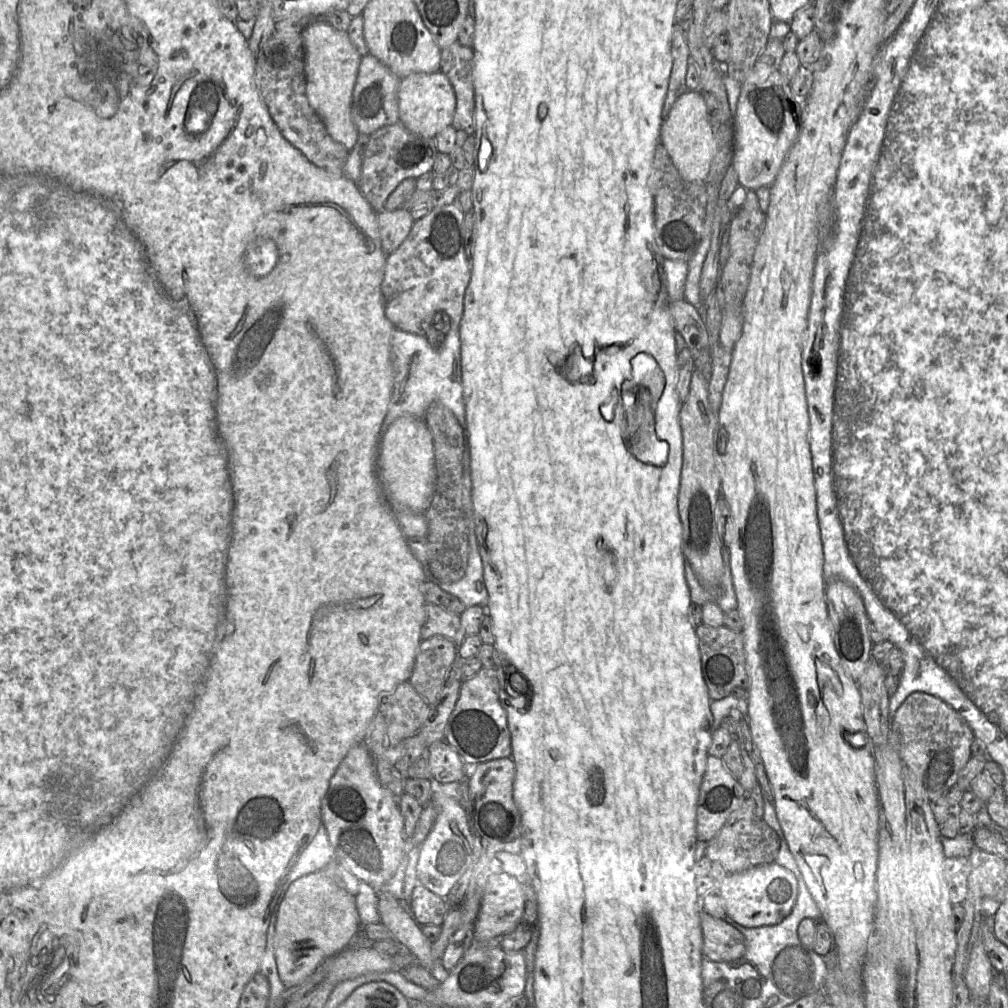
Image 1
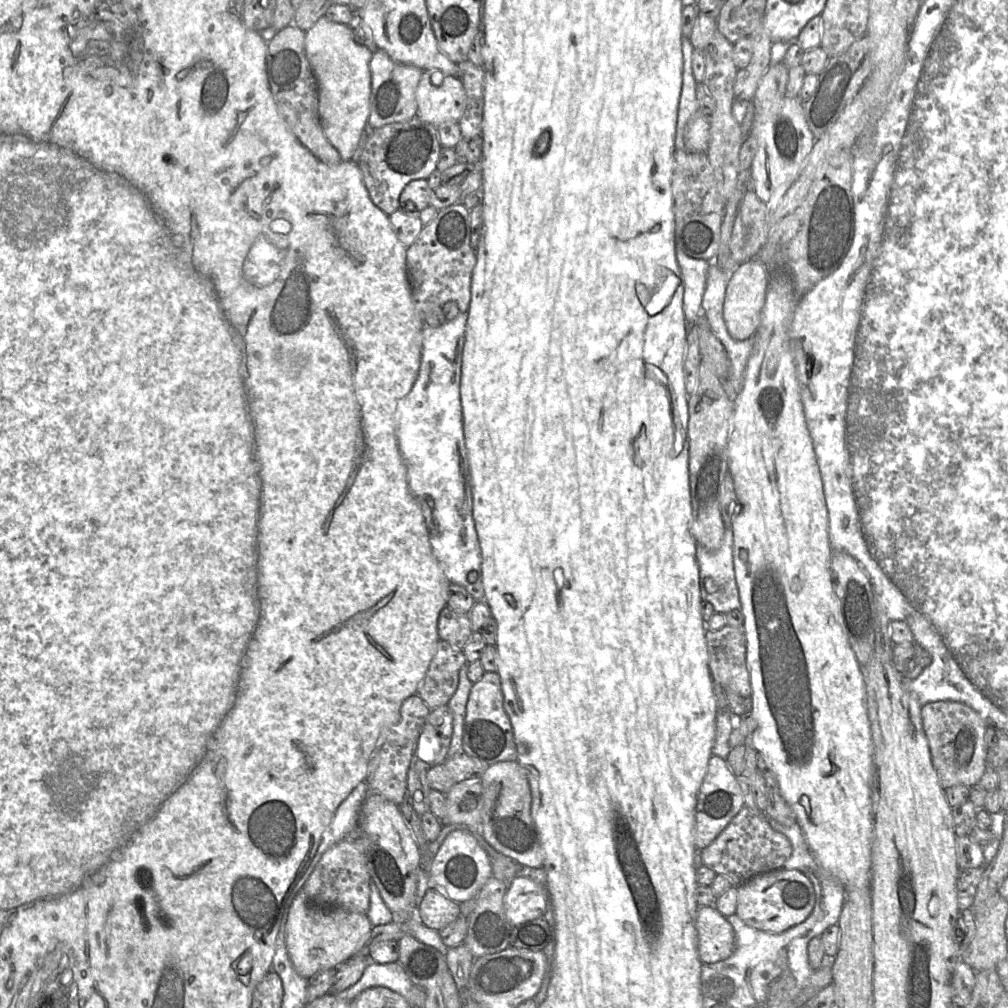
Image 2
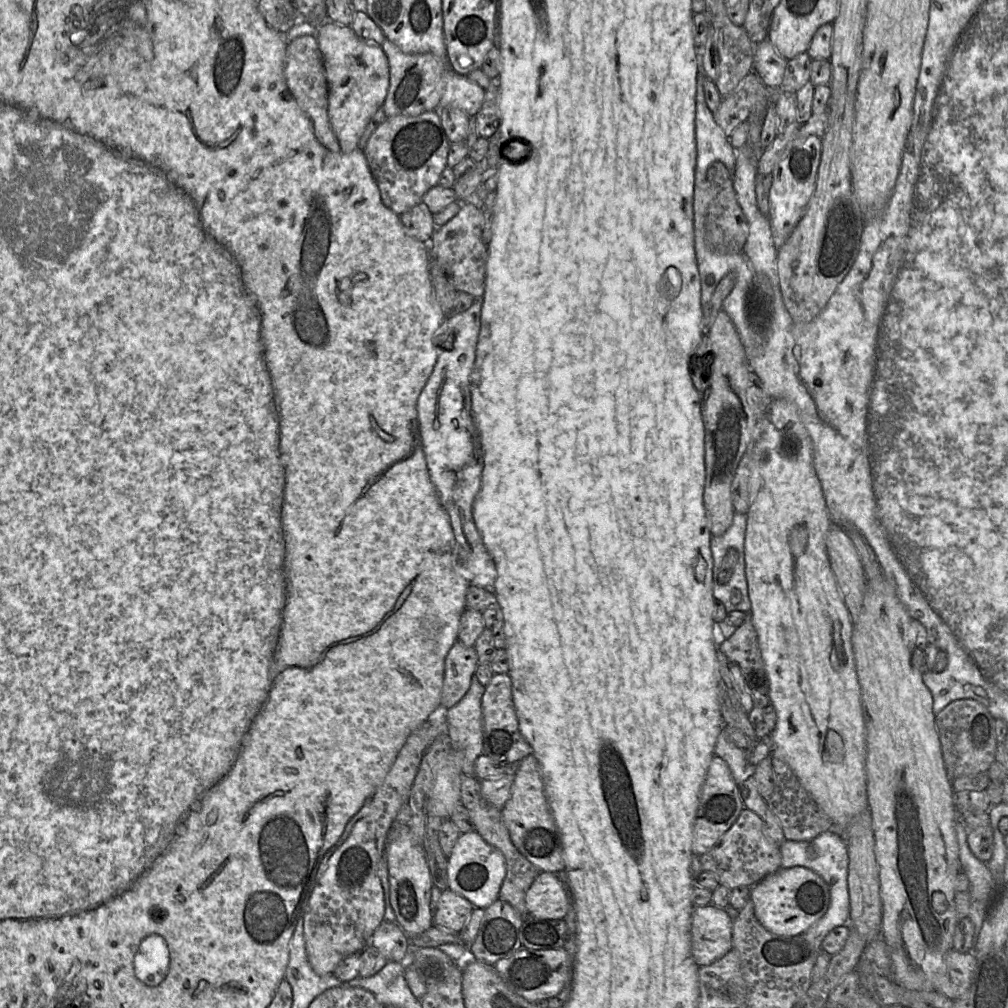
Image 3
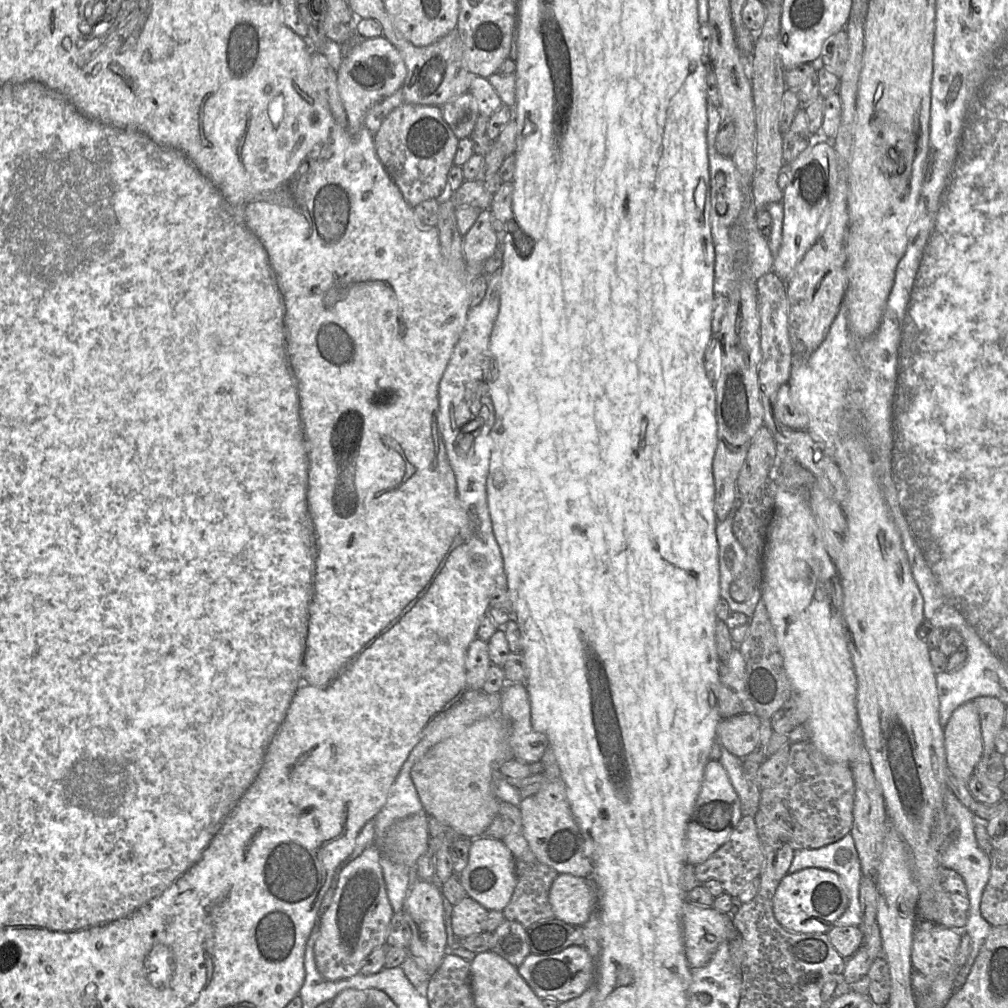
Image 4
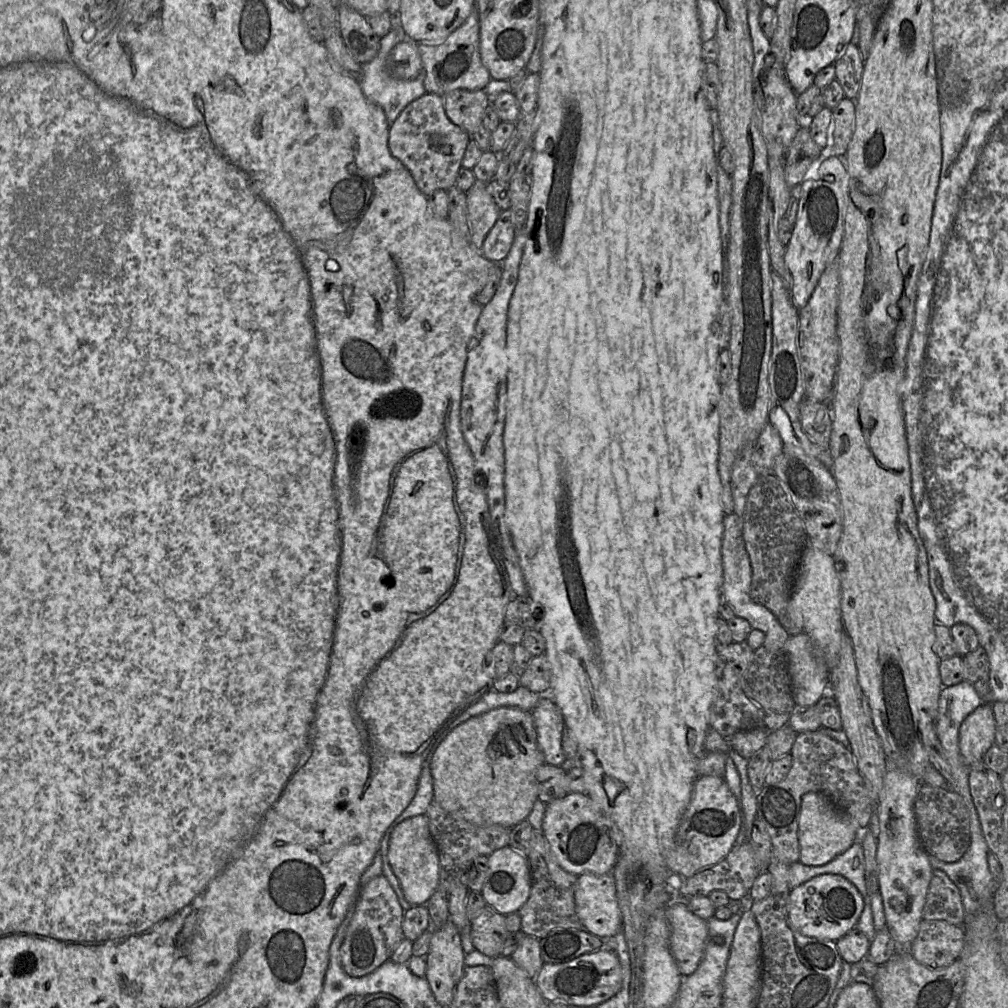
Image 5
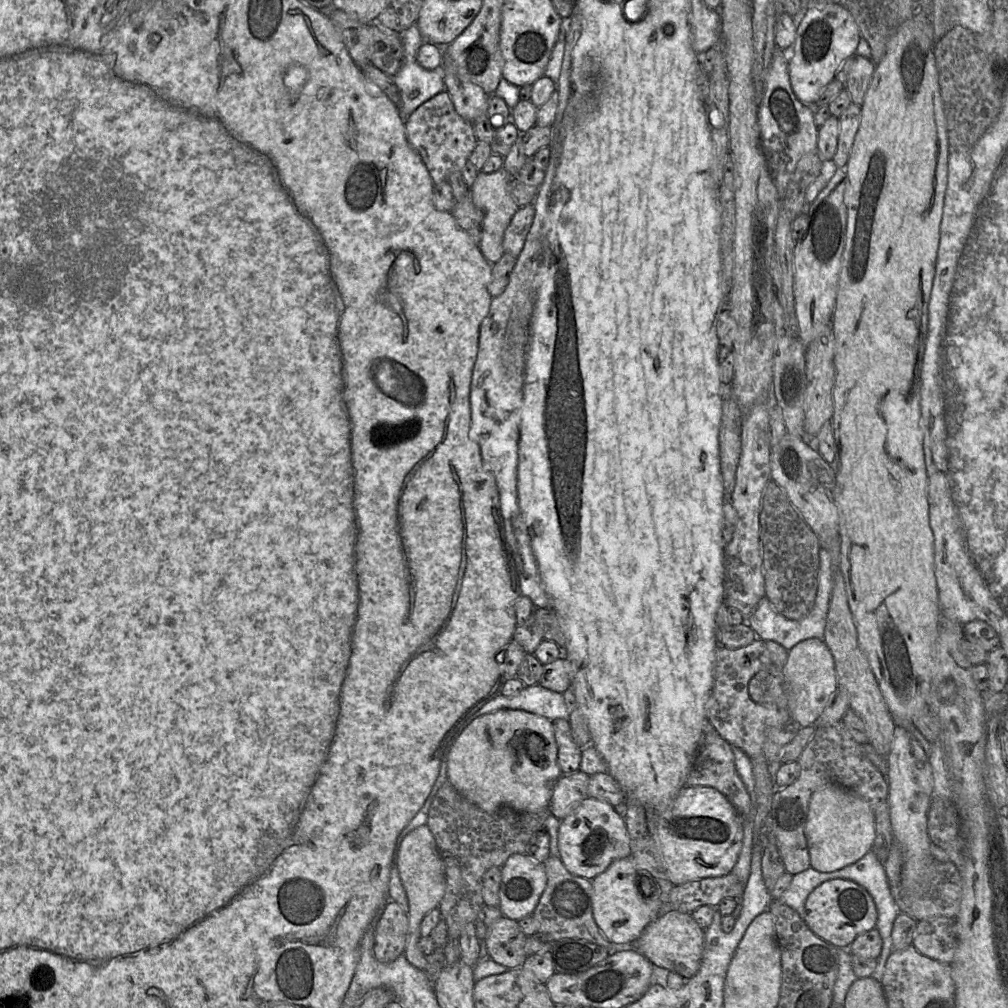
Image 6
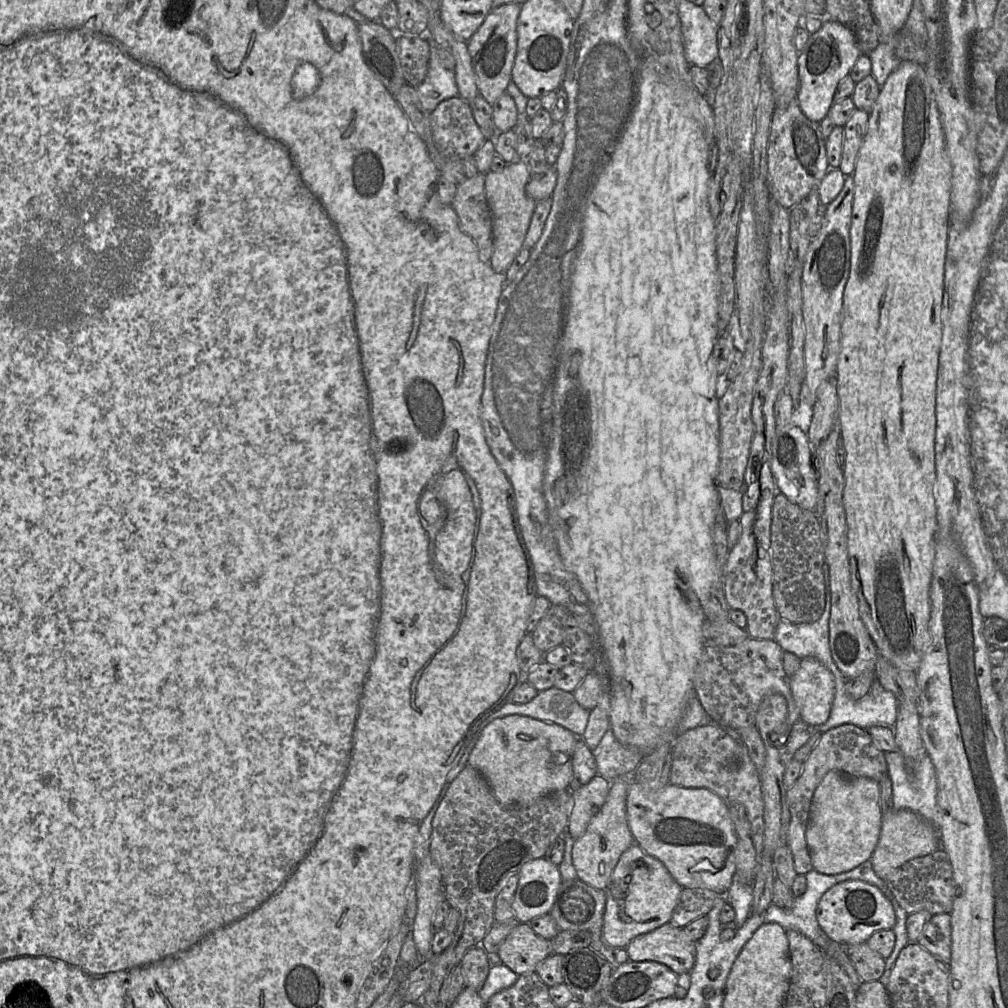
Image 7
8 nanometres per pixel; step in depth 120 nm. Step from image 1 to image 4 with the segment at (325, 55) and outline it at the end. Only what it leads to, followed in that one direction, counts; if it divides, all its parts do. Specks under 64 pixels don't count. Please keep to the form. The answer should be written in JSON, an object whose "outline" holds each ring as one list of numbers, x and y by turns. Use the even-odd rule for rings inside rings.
{"outline":[[383,36,357,38,349,46,343,46,343,59,336,70,337,87,347,115,347,130,358,132,364,127,368,110,377,102,400,90,407,68,398,50]]}

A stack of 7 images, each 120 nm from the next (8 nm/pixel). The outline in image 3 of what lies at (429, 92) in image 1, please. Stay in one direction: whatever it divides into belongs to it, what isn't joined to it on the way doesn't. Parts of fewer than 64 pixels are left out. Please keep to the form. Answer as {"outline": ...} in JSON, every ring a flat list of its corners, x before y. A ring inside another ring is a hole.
{"outline":[[448,68,443,74,443,93,439,108,452,107,473,117,481,108,485,89]]}

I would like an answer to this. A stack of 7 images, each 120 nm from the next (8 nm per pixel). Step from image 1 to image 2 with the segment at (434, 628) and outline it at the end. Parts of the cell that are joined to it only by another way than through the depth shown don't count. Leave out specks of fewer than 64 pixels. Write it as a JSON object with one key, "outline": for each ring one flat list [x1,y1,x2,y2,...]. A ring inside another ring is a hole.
{"outline":[[448,607,442,609,437,626,440,640,463,650,473,633,468,615,457,613]]}

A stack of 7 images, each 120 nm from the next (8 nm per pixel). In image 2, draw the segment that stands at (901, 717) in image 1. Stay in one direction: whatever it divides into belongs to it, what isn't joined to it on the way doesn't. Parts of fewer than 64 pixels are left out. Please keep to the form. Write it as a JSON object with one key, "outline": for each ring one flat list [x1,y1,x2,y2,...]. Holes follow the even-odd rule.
{"outline":[[941,700,921,706,923,729,926,734,932,764,941,786,947,789,956,785,977,785,987,769,985,733,987,725,972,708,961,702]]}

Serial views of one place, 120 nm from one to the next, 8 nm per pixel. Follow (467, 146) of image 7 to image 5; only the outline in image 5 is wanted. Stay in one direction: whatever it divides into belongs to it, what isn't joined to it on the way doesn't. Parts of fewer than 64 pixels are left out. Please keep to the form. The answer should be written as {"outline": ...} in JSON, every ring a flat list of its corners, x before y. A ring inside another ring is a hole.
{"outline":[[426,93,410,102,396,120,390,124,388,147,392,156,409,170,419,190,428,196,435,190,448,190,455,184,470,139,470,134,452,123,447,117,443,106,443,97,433,93]]}

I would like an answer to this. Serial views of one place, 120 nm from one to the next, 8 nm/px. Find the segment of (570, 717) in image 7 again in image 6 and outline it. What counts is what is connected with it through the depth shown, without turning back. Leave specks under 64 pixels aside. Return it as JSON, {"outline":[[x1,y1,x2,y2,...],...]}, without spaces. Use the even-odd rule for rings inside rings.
{"outline":[[540,685,526,686,520,694,506,697,498,694,483,704,469,716,477,716,487,711,508,709,524,710,553,722,556,719,569,720,570,709,562,693,554,692]]}

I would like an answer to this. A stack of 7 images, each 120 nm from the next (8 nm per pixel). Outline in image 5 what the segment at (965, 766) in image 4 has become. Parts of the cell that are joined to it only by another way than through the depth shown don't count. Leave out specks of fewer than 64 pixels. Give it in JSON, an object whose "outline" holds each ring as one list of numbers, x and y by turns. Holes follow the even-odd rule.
{"outline":[[989,703,980,705,963,720,959,729,959,750,968,766,982,760,994,744,996,727]]}

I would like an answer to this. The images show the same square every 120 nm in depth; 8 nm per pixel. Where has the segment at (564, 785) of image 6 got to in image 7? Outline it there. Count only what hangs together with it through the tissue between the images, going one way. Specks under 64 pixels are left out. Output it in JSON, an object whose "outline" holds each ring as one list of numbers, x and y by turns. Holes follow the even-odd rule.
{"outline":[[597,775,588,784,572,791,574,804,567,828,572,839,585,833,591,819,605,803,610,786,611,781]]}

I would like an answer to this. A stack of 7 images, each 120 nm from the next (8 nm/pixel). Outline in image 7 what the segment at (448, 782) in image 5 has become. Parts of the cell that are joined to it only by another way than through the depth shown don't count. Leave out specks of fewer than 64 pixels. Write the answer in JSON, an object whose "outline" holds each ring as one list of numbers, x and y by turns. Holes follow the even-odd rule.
{"outline":[[493,711,473,726,467,765,476,769,503,804,529,806,541,798,569,788,573,778,572,757,578,736,553,722,528,716,500,715]]}

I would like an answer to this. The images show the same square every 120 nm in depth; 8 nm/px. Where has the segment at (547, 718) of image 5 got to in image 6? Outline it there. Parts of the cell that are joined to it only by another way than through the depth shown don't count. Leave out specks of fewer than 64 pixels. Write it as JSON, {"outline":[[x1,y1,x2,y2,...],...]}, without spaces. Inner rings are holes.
{"outline":[[568,720,552,722,558,754,557,762,563,774,574,774,580,770,582,749,574,742]]}

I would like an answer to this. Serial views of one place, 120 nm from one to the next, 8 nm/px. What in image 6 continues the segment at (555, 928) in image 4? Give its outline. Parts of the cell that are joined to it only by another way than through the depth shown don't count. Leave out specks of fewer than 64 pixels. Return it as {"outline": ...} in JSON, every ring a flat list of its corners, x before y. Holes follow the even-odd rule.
{"outline":[[576,938,556,940,550,953,555,971,562,974,585,972,603,962,609,955,604,947]]}

